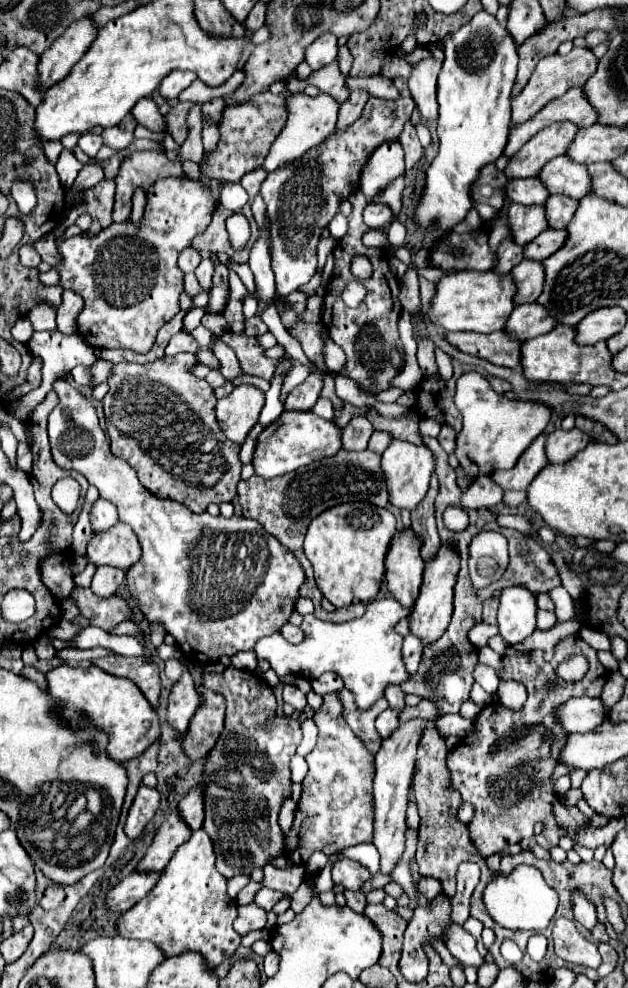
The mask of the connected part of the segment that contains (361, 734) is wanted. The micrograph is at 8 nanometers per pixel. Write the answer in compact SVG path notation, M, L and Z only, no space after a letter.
M338 690L338 698L340 698L340 702L342 702L342 706L344 706L344 710L342 710L342 716L344 716L344 720L348 722L348 726L352 728L352 732L364 742L364 746L372 752L372 750L378 750L378 744L380 744L380 734L376 732L376 728L374 728L374 720L376 720L376 716L384 710L384 706L388 706L386 704L386 698L382 698L370 712L360 712L360 710L356 710L356 706L352 706L352 694L348 694L348 690Z

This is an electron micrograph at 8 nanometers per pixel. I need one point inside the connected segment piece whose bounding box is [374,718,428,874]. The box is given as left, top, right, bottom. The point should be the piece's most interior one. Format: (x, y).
(395, 760)

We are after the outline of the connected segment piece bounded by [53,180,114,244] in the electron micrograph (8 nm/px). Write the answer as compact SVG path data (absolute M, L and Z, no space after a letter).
M98 182L96 186L88 188L82 196L82 202L76 204L66 213L65 219L54 230L57 244L64 240L65 230L73 225L80 214L90 214L94 220L100 222L102 228L112 224L112 206L114 206L114 182Z

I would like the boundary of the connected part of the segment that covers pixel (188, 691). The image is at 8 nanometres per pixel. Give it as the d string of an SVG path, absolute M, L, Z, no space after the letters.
M188 672L174 684L168 700L168 724L180 732L188 730L188 724L196 710L204 704L202 694L198 692L192 676Z

